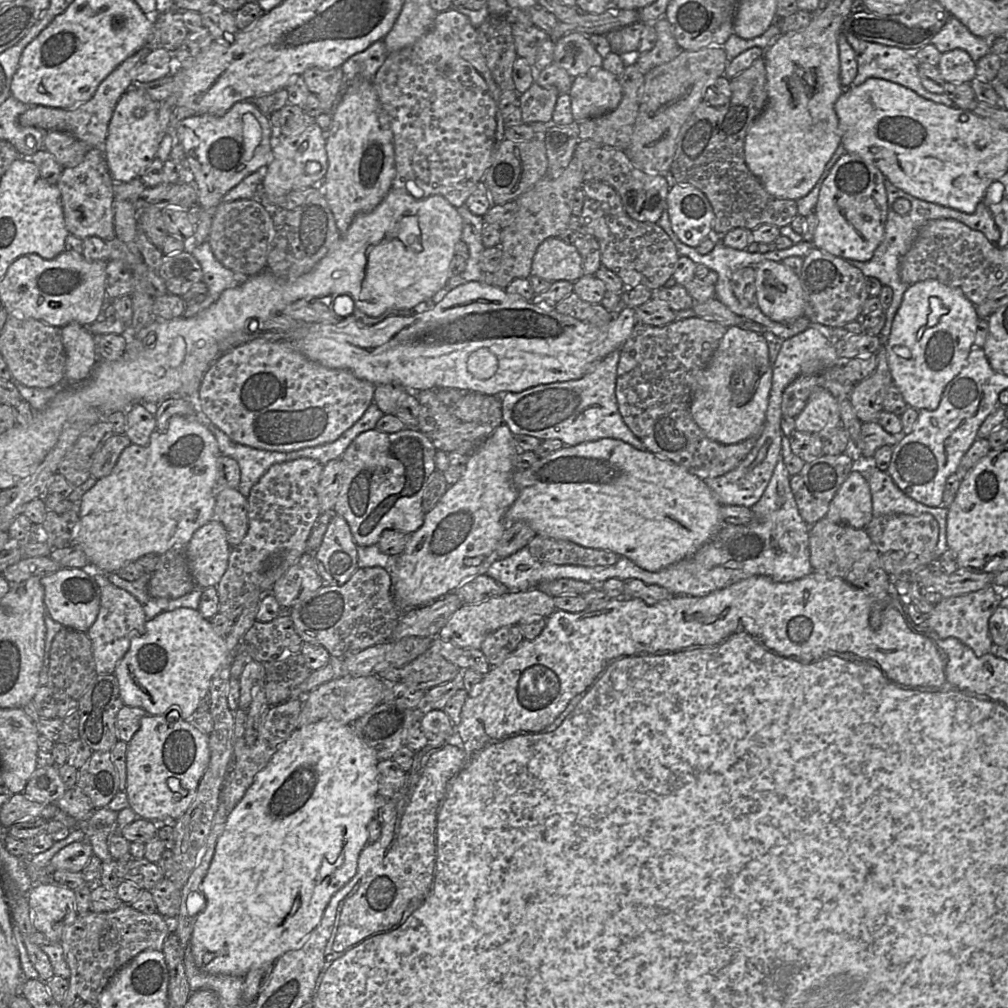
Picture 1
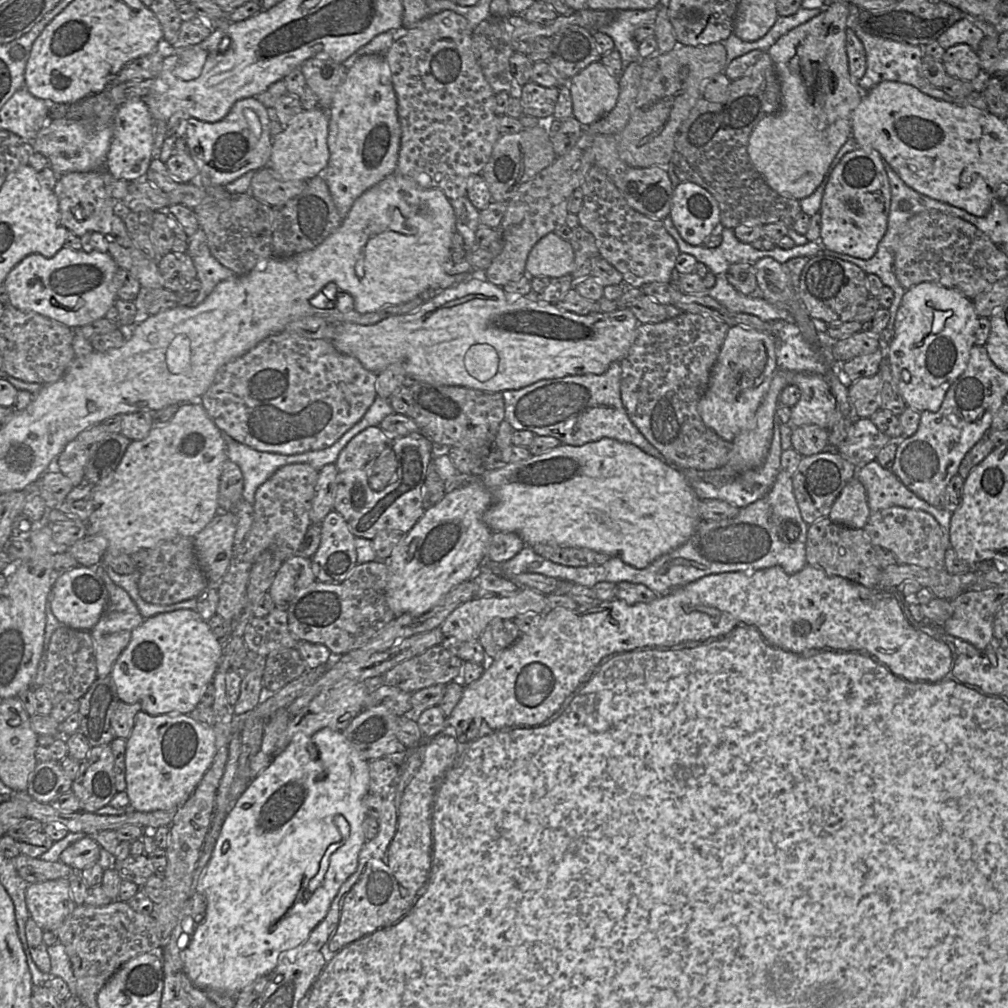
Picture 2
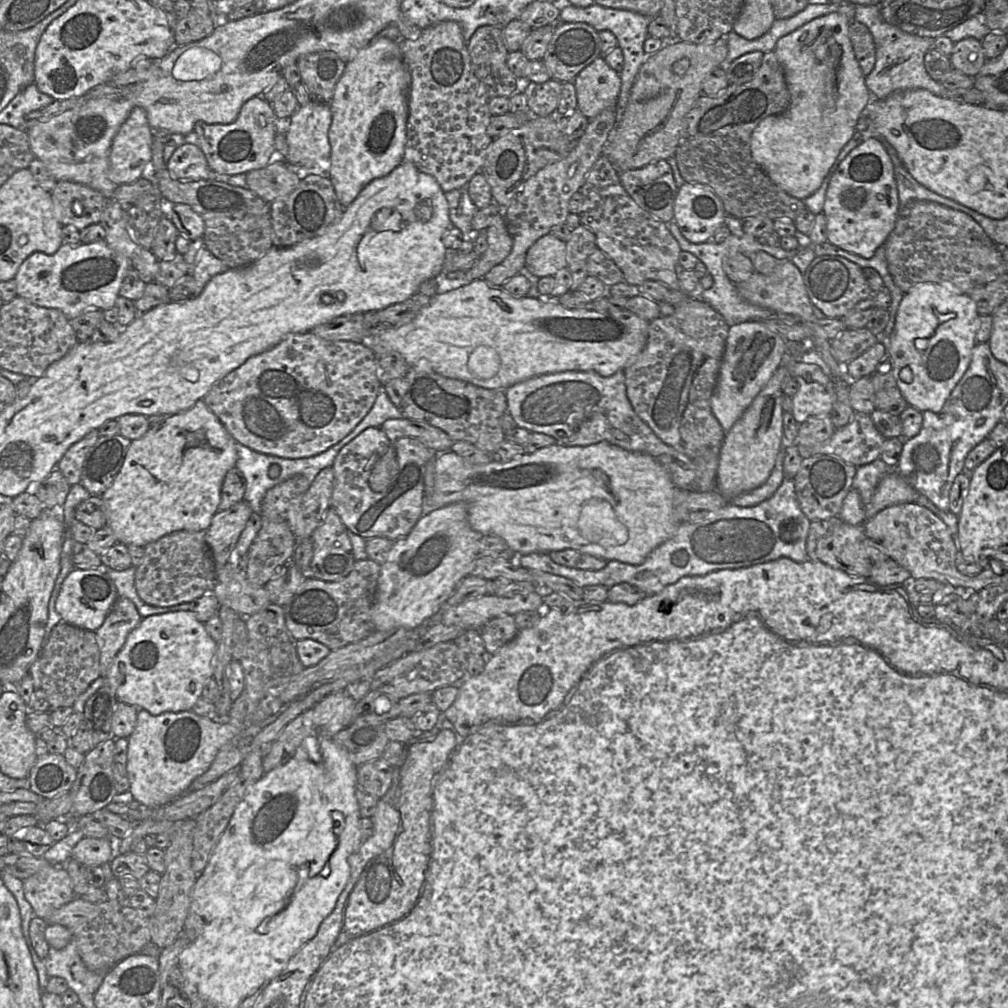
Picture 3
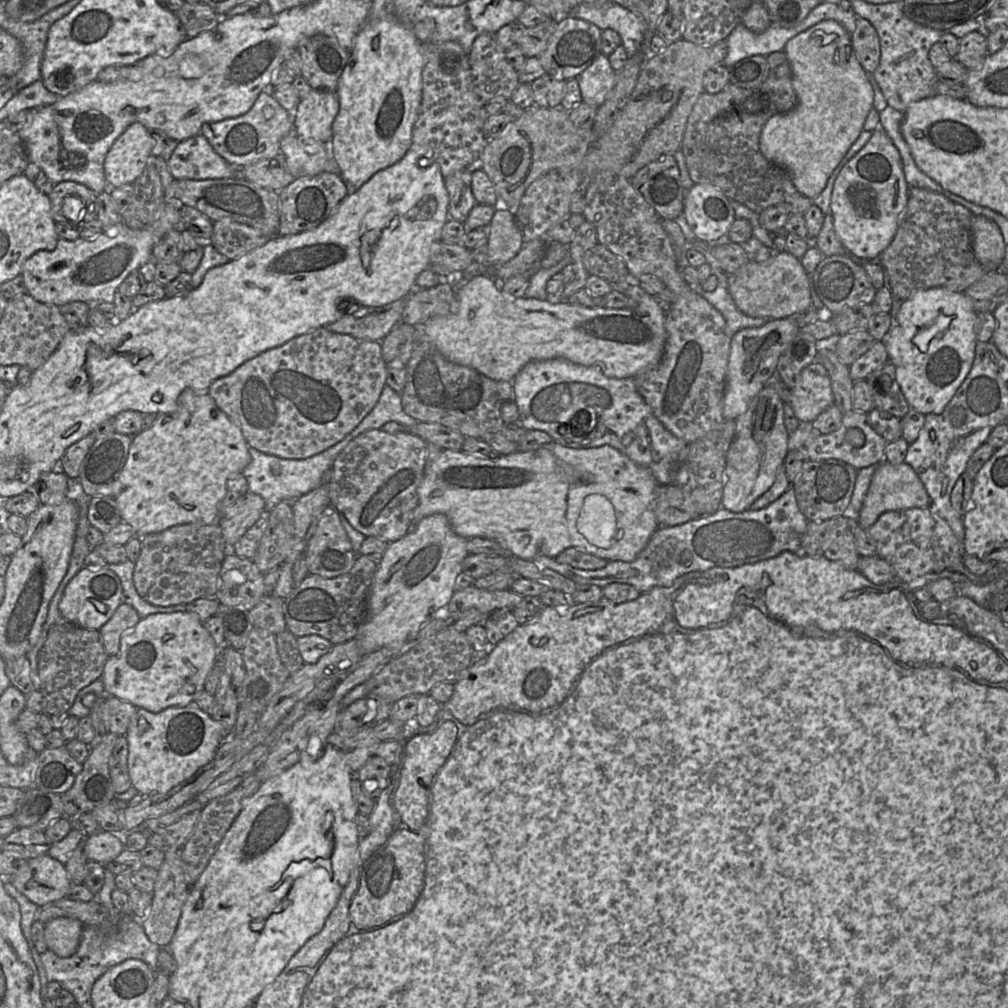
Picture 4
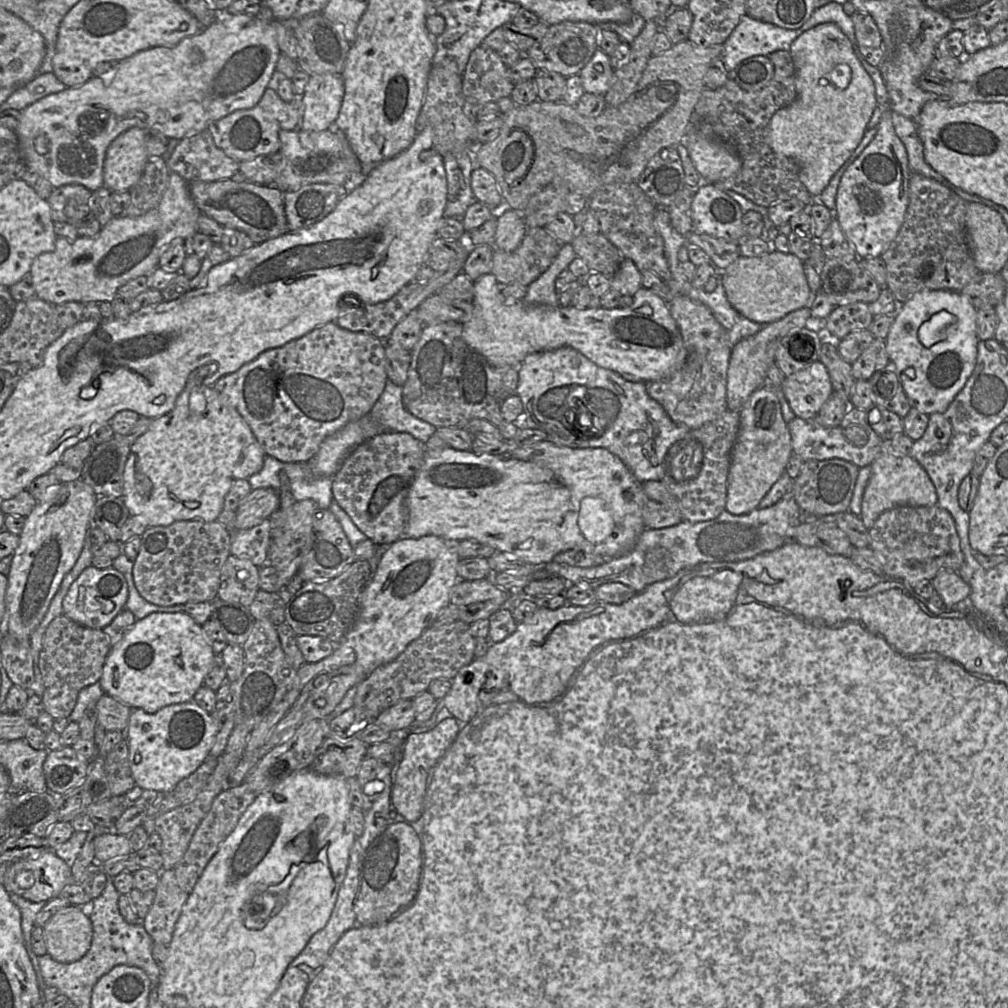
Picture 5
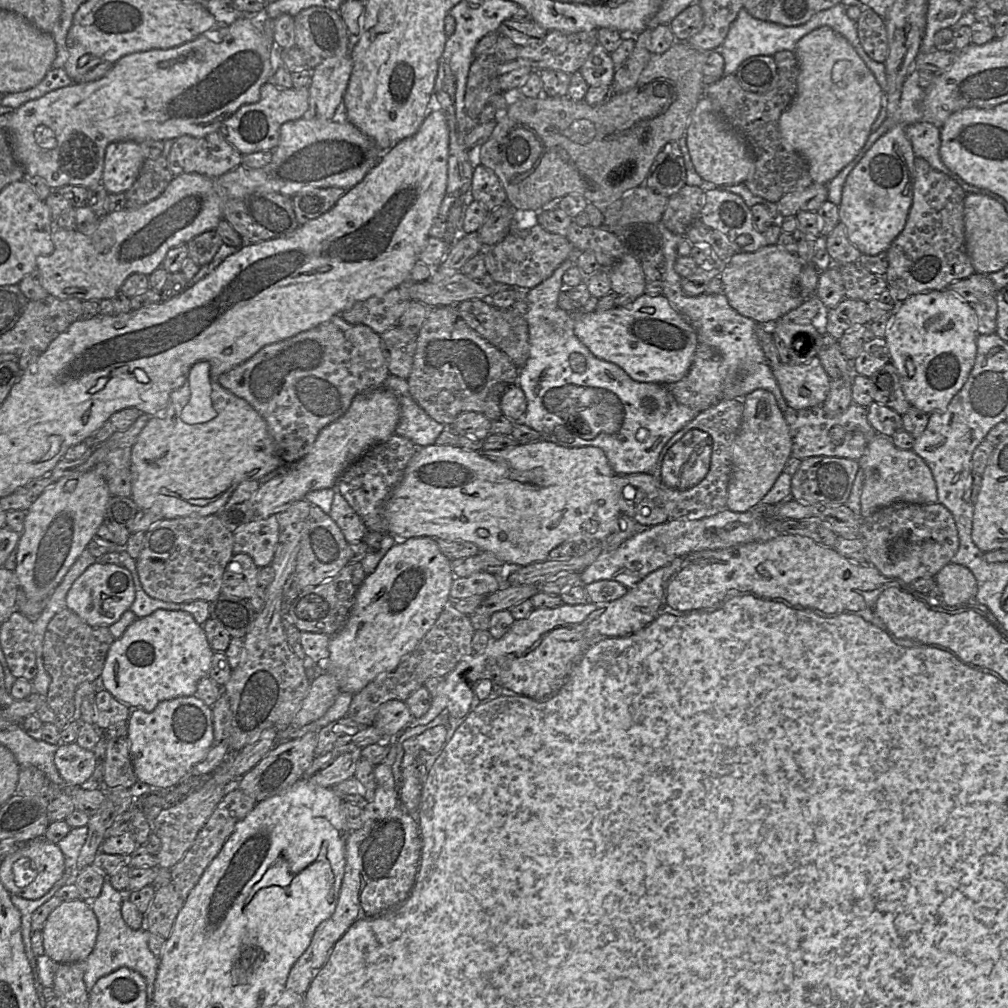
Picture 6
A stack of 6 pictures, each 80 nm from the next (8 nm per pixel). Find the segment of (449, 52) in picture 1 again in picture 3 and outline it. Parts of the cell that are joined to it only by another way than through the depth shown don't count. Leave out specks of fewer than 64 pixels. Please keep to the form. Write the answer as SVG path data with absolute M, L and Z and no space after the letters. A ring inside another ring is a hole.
M441 21L422 29L417 39L402 39L398 45L411 77L403 161L411 162L421 172L433 176L444 192L459 189L465 186L474 174L480 172L487 149L493 140L488 135L491 118L488 111L489 99L473 73L462 29L455 21Z

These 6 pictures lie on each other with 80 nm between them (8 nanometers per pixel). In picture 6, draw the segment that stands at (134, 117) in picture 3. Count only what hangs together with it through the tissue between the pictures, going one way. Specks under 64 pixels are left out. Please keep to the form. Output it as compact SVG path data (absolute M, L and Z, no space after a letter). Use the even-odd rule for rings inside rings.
M118 141L106 148L101 183L108 193L126 193L137 179L145 161L140 143Z

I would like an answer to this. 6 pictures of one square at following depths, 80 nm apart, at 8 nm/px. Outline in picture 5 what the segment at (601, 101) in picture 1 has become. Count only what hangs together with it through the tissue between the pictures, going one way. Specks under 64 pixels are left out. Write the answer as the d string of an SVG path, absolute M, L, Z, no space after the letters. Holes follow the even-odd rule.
M598 48L579 76L584 92L604 95L614 78L609 56Z

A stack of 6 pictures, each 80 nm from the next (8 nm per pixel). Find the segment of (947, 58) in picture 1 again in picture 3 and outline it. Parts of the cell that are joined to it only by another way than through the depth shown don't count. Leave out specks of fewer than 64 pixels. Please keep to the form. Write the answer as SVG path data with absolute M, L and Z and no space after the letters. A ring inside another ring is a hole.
M973 37L956 42L949 59L953 69L973 78L987 61L981 41Z

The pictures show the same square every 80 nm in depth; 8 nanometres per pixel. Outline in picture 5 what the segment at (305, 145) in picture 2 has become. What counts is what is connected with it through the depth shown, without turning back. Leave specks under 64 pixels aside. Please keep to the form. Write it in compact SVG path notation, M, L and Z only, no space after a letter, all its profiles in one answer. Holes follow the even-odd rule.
M323 73L310 77L301 96L301 129L323 131L338 117L344 96L341 73Z

